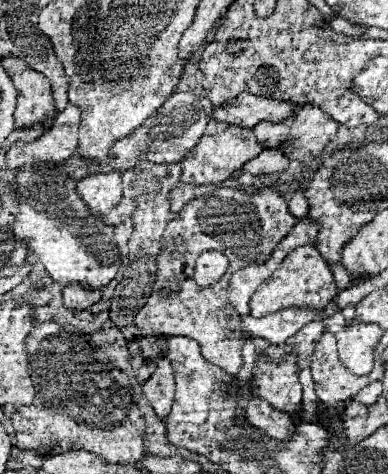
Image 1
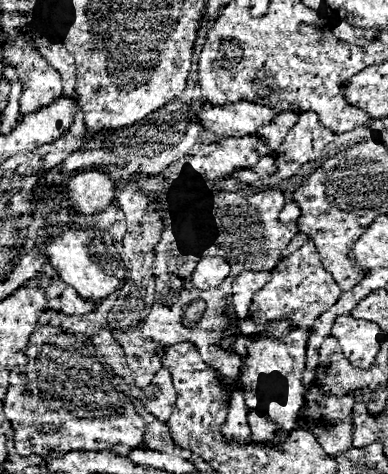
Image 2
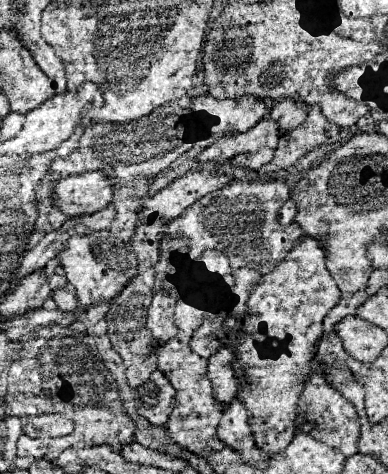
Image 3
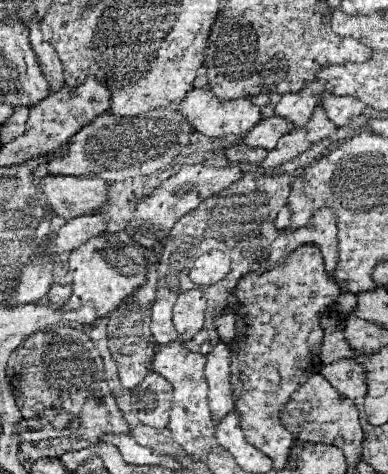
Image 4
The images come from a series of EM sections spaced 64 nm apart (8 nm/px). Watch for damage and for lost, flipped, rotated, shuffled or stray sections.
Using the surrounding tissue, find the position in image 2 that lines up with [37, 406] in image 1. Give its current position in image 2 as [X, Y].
[38, 407]

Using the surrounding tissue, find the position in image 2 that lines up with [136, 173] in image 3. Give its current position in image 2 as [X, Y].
[130, 174]

